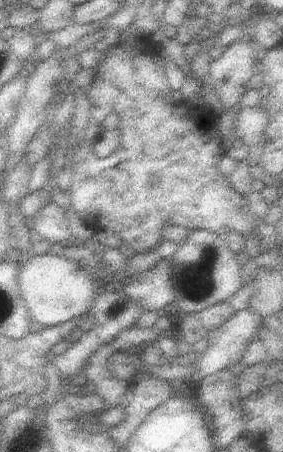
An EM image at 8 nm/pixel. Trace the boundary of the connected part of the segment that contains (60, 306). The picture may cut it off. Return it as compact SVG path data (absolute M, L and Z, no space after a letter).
M47 252L43 255L33 255L25 264L19 266L17 282L32 322L36 321L43 327L58 325L90 310L99 288L80 264L61 254Z

